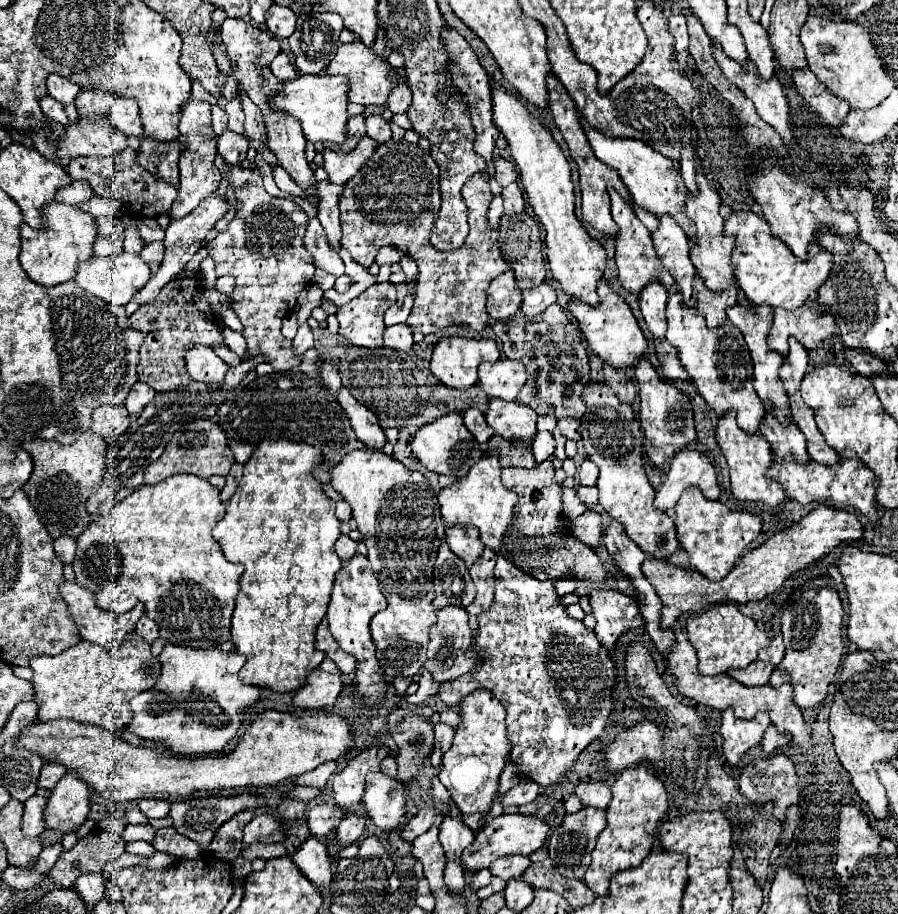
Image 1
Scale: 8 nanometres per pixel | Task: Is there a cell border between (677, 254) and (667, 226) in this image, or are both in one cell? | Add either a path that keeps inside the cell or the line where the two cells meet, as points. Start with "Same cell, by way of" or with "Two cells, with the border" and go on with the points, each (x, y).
Same cell, by way of (674, 240)

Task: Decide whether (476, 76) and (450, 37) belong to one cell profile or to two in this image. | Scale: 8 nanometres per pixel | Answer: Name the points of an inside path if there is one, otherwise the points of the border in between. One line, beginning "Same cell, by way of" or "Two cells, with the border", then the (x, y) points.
Same cell, by way of (480, 73), (461, 61)

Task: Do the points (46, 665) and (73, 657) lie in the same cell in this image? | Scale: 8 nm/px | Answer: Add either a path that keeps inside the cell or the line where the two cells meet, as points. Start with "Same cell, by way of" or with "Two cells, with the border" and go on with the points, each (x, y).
Same cell, by way of (61, 665)

